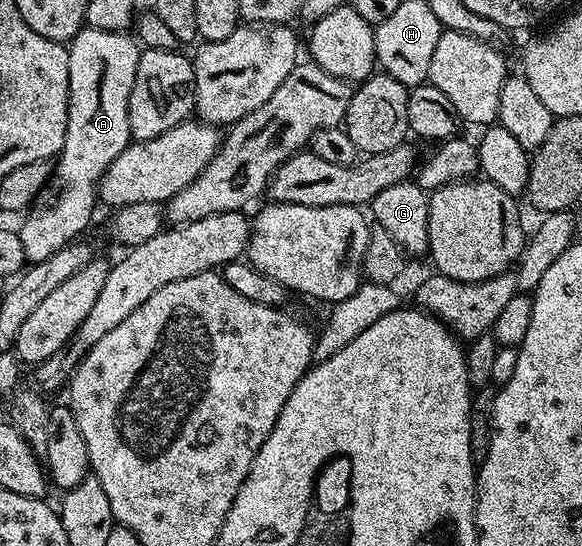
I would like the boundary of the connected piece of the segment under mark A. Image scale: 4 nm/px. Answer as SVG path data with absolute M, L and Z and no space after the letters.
M84 26L70 40L69 53L69 101L67 102L67 128L65 129L65 145L57 156L53 167L54 186L63 187L48 203L40 202L39 215L28 214L23 227L18 228L21 245L25 245L25 257L28 264L45 261L45 257L53 257L63 247L76 242L79 235L91 223L91 214L97 203L97 188L103 175L113 161L132 142L129 129L129 93L133 89L133 81L137 73L137 61L141 50L140 44L130 34L122 31L106 31L96 27Z

